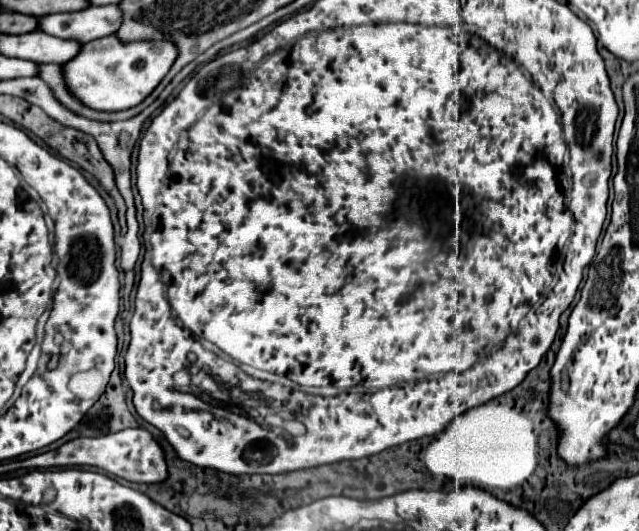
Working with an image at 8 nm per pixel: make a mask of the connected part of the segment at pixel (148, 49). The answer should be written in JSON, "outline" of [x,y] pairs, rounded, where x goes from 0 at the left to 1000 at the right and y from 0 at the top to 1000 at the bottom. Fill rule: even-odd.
{"outline":[[[178,66],[147,73],[128,85],[125,100],[97,122],[97,145],[106,171],[135,202],[163,213],[197,209],[222,194],[257,149],[275,111],[275,89],[263,77],[191,81]]]}

